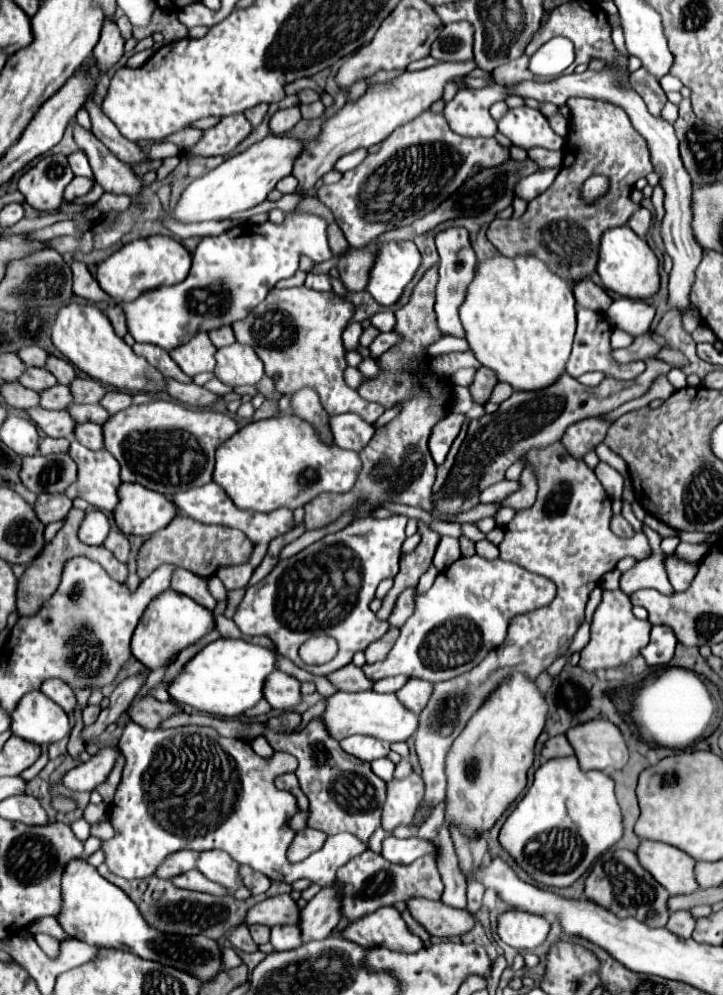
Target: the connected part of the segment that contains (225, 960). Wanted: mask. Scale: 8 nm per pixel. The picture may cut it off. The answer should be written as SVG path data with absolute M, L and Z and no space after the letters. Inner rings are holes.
M222 948L222 970L224 968L236 968L240 964L242 964L242 960L232 948Z

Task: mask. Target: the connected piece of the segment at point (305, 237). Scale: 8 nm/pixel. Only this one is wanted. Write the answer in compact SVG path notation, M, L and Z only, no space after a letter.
M286 212L284 224L244 222L218 236L204 236L192 254L192 268L184 282L164 286L142 294L134 302L126 302L126 326L136 342L156 344L164 350L188 342L198 332L210 332L220 326L230 326L246 318L282 278L290 278L298 270L300 254L312 262L332 258L326 222L314 214Z

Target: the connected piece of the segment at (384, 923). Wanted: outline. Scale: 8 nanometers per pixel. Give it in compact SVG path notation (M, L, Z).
M392 906L378 908L374 914L366 914L366 918L348 922L340 934L342 938L368 948L384 946L396 952L418 952L424 946L418 936L410 934L400 912Z

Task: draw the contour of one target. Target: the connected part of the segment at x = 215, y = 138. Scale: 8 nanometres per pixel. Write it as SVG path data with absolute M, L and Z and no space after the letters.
M242 114L224 116L214 128L204 132L204 138L196 148L192 148L190 156L226 156L250 132L252 132L252 126Z

